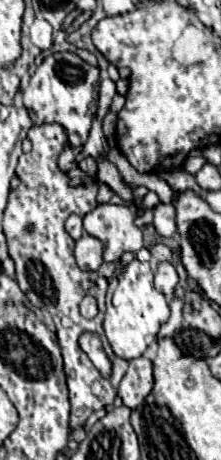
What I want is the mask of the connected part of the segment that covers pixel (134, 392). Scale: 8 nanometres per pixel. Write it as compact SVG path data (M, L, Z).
M147 356L129 360L129 370L119 386L123 404L135 410L153 390L153 362Z

